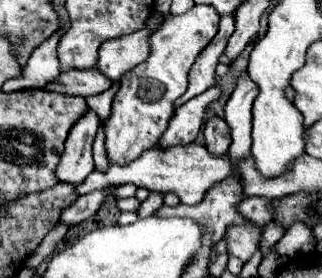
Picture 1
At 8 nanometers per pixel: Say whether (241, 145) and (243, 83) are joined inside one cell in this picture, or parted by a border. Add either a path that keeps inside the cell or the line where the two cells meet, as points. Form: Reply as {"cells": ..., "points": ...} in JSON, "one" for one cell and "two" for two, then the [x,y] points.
{"cells":"one","points":[[240,129],[235,118]]}

